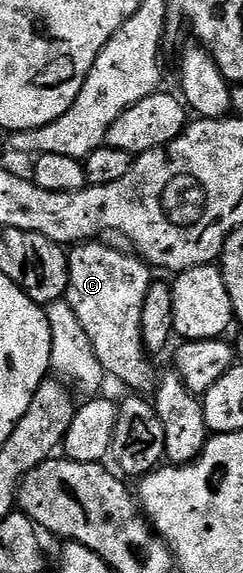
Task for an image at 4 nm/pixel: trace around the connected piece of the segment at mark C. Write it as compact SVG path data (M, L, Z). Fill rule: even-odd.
M89 241L71 248L68 255L68 293L66 302L72 306L78 321L82 321L82 329L86 329L86 337L90 337L90 345L104 366L105 372L112 375L120 383L125 383L132 393L152 393L156 390L158 370L151 363L150 352L142 341L142 305L146 301L146 293L154 282L154 271L139 255L119 251L116 247L107 247L104 241Z

